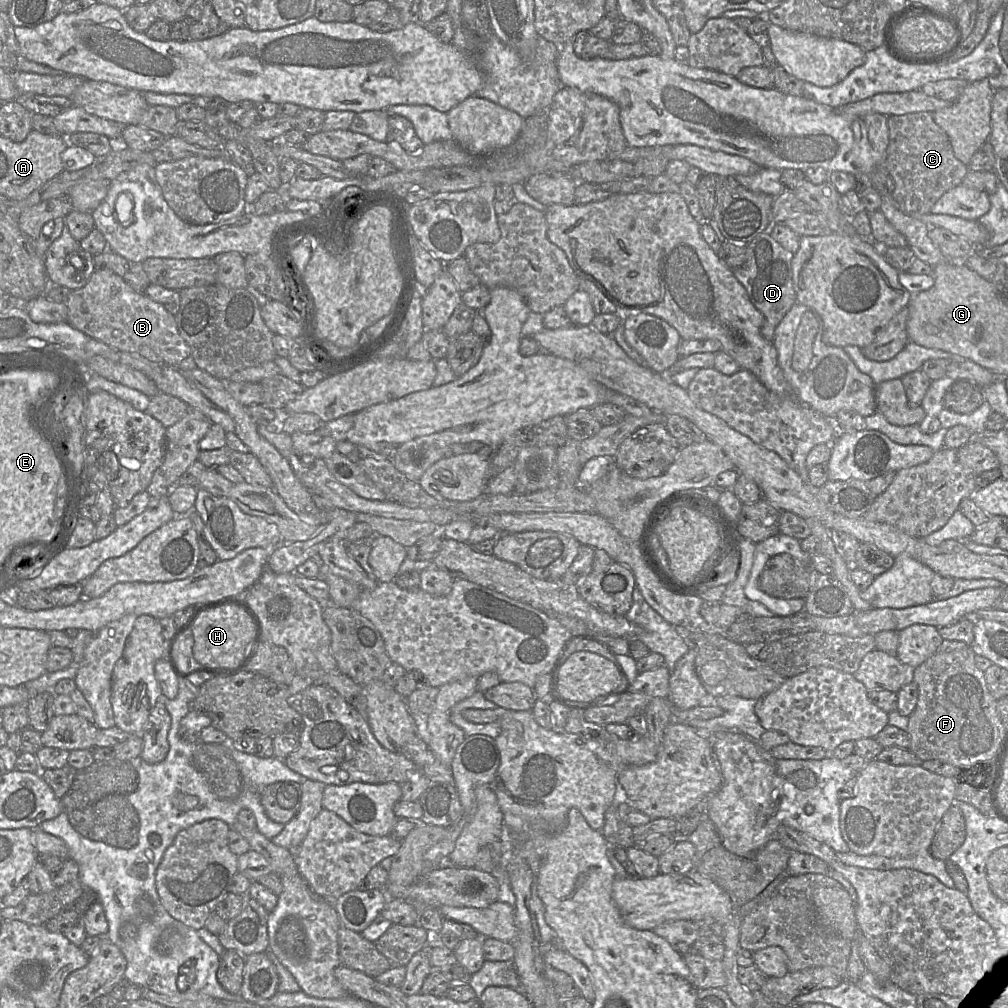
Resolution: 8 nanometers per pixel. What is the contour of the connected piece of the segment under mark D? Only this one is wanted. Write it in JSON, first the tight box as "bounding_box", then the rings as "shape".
{"bounding_box":[733,232,796,342],"shape":[[[769,232],[757,235],[747,246],[747,260],[733,270],[735,278],[744,286],[751,303],[763,314],[762,336],[773,342],[777,325],[785,314],[796,303],[796,292],[793,287],[791,261],[793,255],[784,249]]]}

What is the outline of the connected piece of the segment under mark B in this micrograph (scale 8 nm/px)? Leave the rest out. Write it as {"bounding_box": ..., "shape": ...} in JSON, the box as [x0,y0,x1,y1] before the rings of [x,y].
{"bounding_box":[65,269,191,368],"shape":[[[109,269],[94,270],[84,287],[69,293],[65,305],[68,310],[67,322],[72,327],[116,350],[137,354],[154,363],[177,368],[182,360],[191,356],[189,345],[179,334],[175,316],[145,293],[135,292],[124,278]]]}

